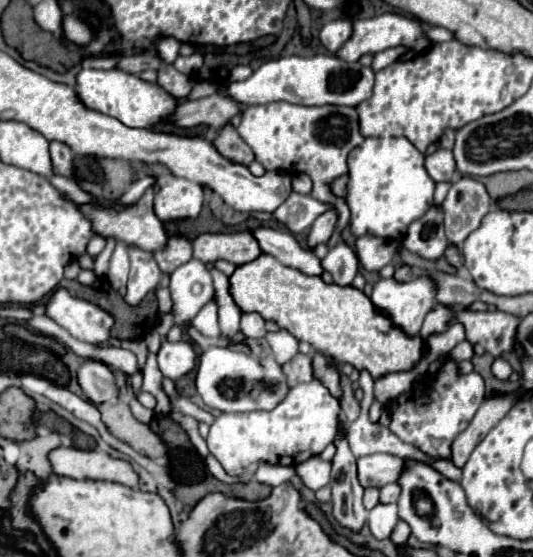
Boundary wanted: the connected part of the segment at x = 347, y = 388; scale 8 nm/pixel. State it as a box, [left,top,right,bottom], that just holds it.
[341,375,359,423]

